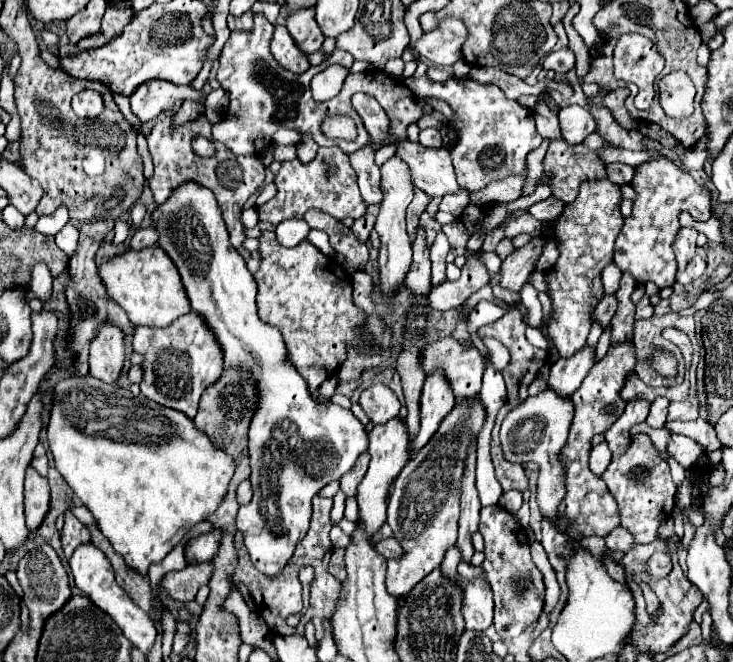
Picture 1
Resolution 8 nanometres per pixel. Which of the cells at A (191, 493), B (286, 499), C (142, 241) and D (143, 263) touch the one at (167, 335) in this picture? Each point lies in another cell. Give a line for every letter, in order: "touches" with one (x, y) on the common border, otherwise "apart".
A: touches (166, 406)
B: touches (214, 334)
C: apart
D: touches (163, 327)

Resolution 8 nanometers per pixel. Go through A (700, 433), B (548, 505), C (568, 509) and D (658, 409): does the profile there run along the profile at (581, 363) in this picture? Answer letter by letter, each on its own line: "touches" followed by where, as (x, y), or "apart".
A: apart
B: touches (557, 392)
C: touches (583, 378)
D: apart

